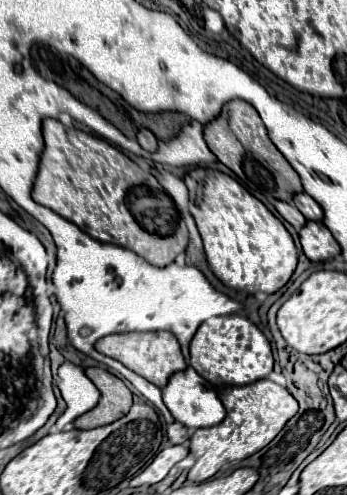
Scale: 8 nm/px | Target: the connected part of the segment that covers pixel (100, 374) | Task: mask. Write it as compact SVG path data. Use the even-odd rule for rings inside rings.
M89 367L85 369L85 373L95 383L95 387L101 391L101 399L91 411L87 411L85 415L73 421L75 427L93 429L99 425L113 423L115 419L121 419L123 415L127 415L131 407L131 391L127 389L127 385L119 377L111 375L109 371L101 367Z

